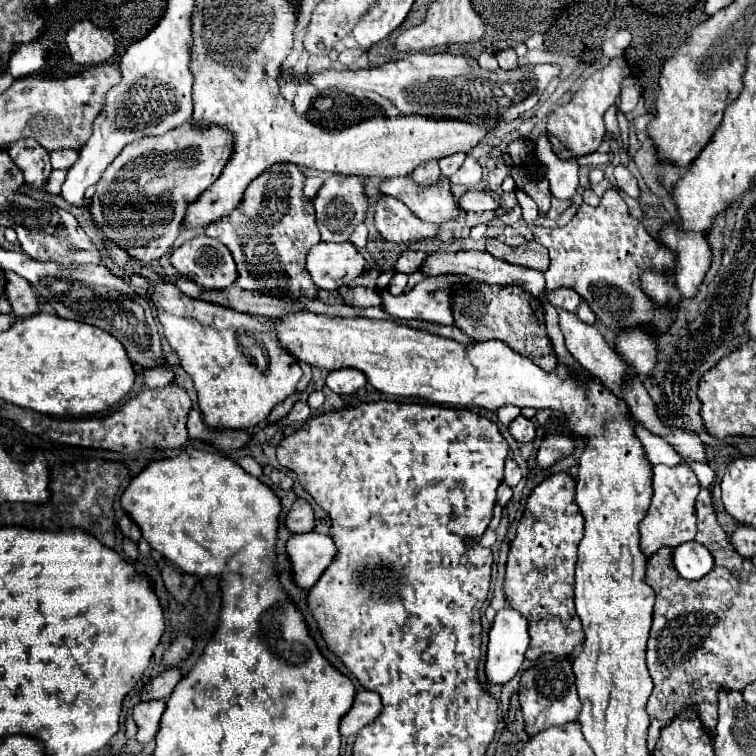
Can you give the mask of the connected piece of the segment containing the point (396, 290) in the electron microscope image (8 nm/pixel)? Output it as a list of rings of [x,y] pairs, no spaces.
[[[394,273],[392,281],[390,281],[390,285],[388,285],[388,291],[390,291],[392,295],[400,295],[400,293],[404,293],[404,289],[406,289],[406,281],[408,281],[408,275],[404,275],[404,273]]]

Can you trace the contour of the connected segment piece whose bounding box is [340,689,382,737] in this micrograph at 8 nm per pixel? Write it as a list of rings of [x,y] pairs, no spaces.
[[[358,691],[354,697],[354,705],[340,721],[342,737],[354,737],[364,725],[372,723],[372,719],[380,713],[382,701],[374,691]]]

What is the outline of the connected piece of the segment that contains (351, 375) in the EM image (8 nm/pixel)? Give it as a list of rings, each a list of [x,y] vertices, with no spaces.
[[[342,369],[342,371],[332,371],[326,377],[326,385],[338,393],[338,395],[352,395],[360,387],[366,385],[366,379],[360,371],[356,369]]]

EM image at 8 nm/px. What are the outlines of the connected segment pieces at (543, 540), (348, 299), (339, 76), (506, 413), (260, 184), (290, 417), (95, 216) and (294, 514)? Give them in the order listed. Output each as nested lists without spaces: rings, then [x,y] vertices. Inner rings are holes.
[[[558,471],[548,475],[530,493],[524,517],[518,523],[516,537],[510,543],[504,593],[508,603],[528,619],[530,647],[526,659],[538,659],[546,653],[570,655],[584,641],[580,619],[574,611],[574,567],[576,551],[584,533],[584,517],[576,505],[576,481]]]
[[[354,285],[354,287],[342,287],[342,291],[338,291],[342,297],[344,305],[350,307],[372,307],[372,305],[380,305],[380,295],[376,289],[370,287],[362,287],[362,285]]]
[[[410,53],[406,59],[390,61],[380,67],[360,69],[360,71],[336,71],[328,69],[316,75],[296,77],[294,73],[280,75],[280,87],[286,83],[304,83],[310,81],[318,91],[326,91],[330,87],[346,89],[358,87],[364,91],[374,91],[386,99],[390,99],[402,115],[438,115],[438,117],[454,117],[454,119],[498,119],[512,121],[522,113],[532,109],[546,85],[560,75],[560,65],[544,63],[544,65],[526,65],[512,71],[486,71],[476,59],[451,55],[450,53]]]
[[[506,405],[506,407],[500,407],[496,411],[496,415],[498,415],[498,419],[500,419],[502,425],[510,425],[520,415],[520,409],[514,407],[514,405]]]
[[[278,163],[268,167],[260,177],[254,179],[254,183],[248,185],[244,191],[242,203],[220,221],[214,221],[206,227],[206,235],[222,241],[234,255],[234,261],[238,263],[238,285],[246,285],[246,289],[262,287],[260,275],[266,275],[266,285],[270,287],[274,295],[288,297],[284,289],[274,287],[272,281],[290,281],[292,277],[298,281],[308,281],[306,271],[306,253],[320,243],[320,233],[314,219],[314,205],[304,195],[304,173],[294,163]],[[250,277],[254,283],[244,281]]]
[[[298,401],[298,403],[292,407],[292,411],[286,415],[286,419],[280,419],[278,423],[284,423],[284,425],[290,425],[290,423],[302,423],[302,421],[308,419],[308,415],[310,415],[308,403],[306,403],[306,401]]]
[[[186,121],[162,137],[144,137],[126,145],[98,181],[90,215],[104,237],[126,249],[138,263],[150,263],[170,253],[188,203],[198,199],[222,173],[234,153],[230,131]]]
[[[304,499],[294,501],[292,509],[286,515],[286,527],[292,533],[308,533],[314,529],[314,513]]]

